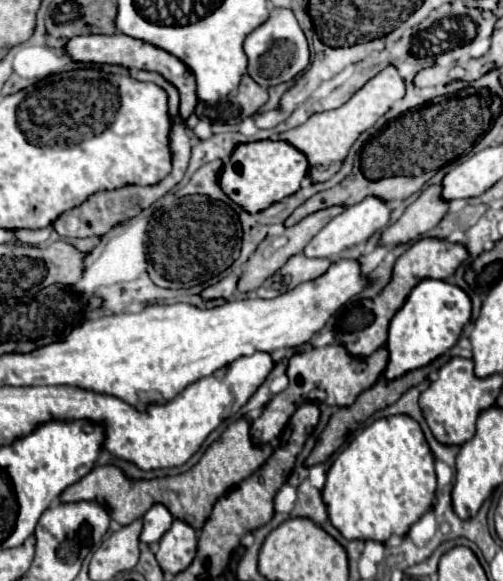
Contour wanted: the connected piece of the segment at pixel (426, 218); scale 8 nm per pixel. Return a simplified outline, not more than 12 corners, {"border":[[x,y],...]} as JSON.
{"border":[[441,183],[429,185],[383,231],[383,245],[437,227],[449,209]]}

